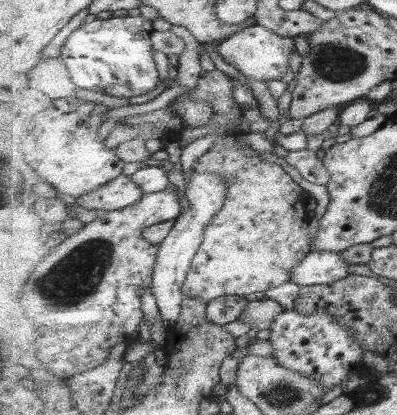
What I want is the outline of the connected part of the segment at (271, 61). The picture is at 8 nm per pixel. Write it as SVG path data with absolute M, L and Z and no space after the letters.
M258 24L223 40L215 49L227 64L236 68L247 79L264 83L269 80L283 79L287 71L291 72L291 65L289 65L291 53L296 50L293 37L281 37L275 31L270 31Z

